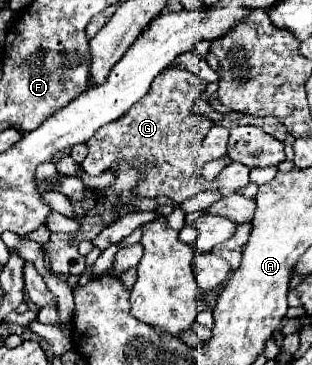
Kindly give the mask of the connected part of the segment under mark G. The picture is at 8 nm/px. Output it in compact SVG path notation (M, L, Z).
M167 68L155 80L147 96L139 100L123 118L105 124L95 132L95 136L87 142L89 154L83 162L83 170L91 176L101 174L111 168L115 160L131 160L131 164L141 164L143 160L157 164L153 170L143 176L139 182L139 196L155 198L169 196L175 204L199 194L201 190L219 190L223 196L235 194L239 188L249 182L249 168L243 164L227 166L213 182L207 182L201 176L201 164L197 160L199 144L211 130L211 120L205 116L195 116L191 112L197 96L207 88L207 82L199 80L193 72L181 68Z

